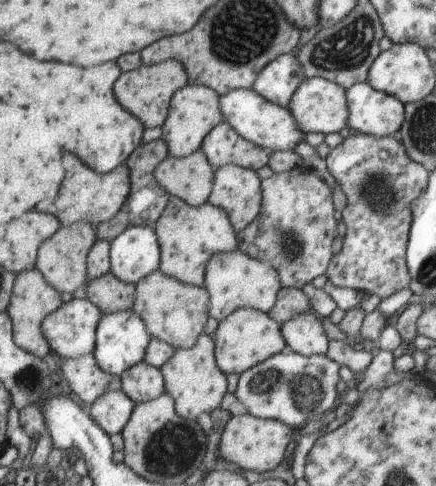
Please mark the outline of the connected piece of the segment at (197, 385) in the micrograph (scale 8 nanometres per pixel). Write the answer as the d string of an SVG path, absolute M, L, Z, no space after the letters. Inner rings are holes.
M202 333L193 346L176 348L171 358L160 366L165 378L165 393L174 399L174 409L180 417L195 420L201 412L211 412L219 406L225 394L225 373L217 368L212 337Z

